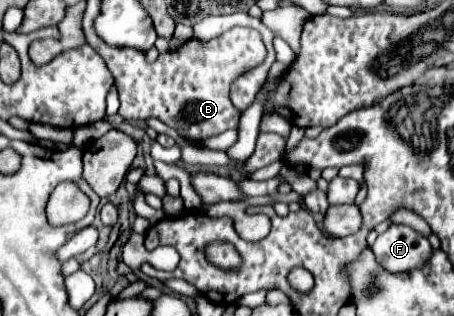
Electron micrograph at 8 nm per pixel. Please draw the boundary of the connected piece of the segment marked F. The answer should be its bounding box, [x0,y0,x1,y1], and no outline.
[372,223,432,273]

